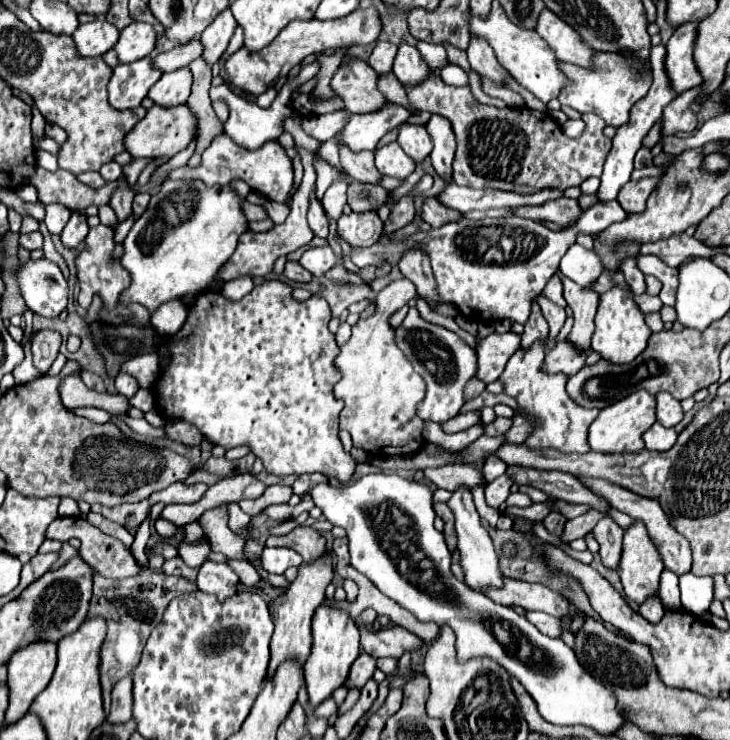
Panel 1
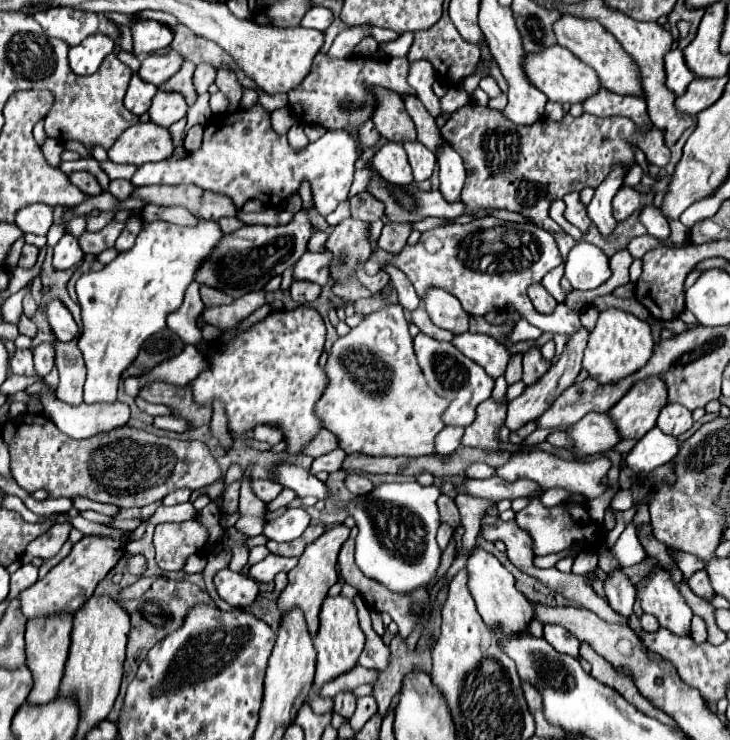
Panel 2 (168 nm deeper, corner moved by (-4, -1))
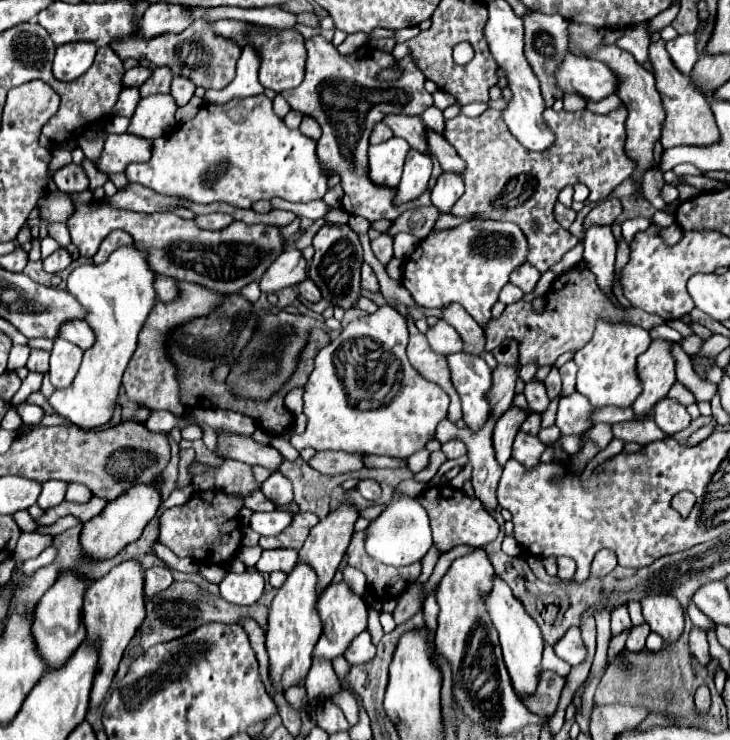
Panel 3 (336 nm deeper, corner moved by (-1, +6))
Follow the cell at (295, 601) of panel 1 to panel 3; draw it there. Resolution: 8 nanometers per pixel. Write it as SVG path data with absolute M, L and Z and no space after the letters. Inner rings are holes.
M342 504L342 506L338 506L334 512L330 512L326 518L322 518L322 520L312 528L308 540L306 540L304 546L300 548L300 552L298 552L298 562L308 564L308 566L316 572L316 576L318 576L318 584L316 584L316 594L318 594L318 596L320 596L322 590L332 582L332 578L334 578L334 574L336 574L336 570L338 570L340 562L342 562L342 556L344 556L344 552L346 552L346 548L348 548L348 540L350 540L350 536L352 536L352 532L354 532L354 522L356 522L356 520L358 520L358 510L352 508L352 506L344 506L344 504Z

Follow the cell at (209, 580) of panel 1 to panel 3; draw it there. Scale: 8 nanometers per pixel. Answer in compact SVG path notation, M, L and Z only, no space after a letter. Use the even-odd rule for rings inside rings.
M246 570L242 574L226 572L220 582L220 594L232 604L254 604L264 590L264 578L256 570Z

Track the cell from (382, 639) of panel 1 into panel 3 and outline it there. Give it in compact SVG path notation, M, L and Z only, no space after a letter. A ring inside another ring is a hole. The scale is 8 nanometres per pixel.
M364 630L364 632L350 644L350 648L348 648L348 652L346 652L344 658L346 658L350 664L364 664L364 662L370 662L374 656L376 656L376 646L372 644L370 634Z

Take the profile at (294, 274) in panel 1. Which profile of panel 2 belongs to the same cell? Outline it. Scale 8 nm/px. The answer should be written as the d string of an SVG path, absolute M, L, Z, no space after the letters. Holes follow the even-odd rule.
M293 281L291 289L289 289L293 301L297 303L309 303L309 301L315 301L321 293L321 287L315 285L315 283L309 283L309 281Z

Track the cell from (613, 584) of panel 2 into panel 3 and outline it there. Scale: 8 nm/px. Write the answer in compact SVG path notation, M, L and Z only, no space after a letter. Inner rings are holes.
M618 606L612 610L612 636L620 634L624 628L630 628L630 616L626 606Z

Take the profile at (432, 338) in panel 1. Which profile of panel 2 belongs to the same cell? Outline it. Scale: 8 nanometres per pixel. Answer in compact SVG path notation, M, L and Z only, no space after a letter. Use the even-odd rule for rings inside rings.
M419 333L415 337L415 355L419 359L419 367L423 369L423 373L427 377L427 383L439 395L451 397L451 405L443 413L445 425L459 425L459 427L471 425L473 419L475 419L475 407L481 401L485 401L493 391L493 379L483 371L483 367L479 367L471 359L467 359L451 343L431 339L431 337L423 335L423 333Z

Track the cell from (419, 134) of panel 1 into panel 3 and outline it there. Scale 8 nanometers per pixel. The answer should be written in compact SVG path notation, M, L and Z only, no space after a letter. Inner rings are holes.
M412 148L406 156L402 182L398 184L398 196L394 202L402 204L402 202L414 200L422 192L426 192L430 174L432 174L432 158L426 156L424 152L418 152Z

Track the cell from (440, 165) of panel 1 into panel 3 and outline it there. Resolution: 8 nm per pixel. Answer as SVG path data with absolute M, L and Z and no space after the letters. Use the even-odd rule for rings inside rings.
M442 172L436 186L432 188L432 204L442 212L450 212L452 204L462 196L464 180L458 172Z

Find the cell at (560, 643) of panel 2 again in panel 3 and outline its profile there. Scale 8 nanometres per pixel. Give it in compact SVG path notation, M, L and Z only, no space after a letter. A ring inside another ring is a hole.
M578 626L568 628L564 632L564 636L554 642L554 652L562 660L566 660L570 666L580 664L586 658L586 648L584 648L584 642L580 638L580 628Z

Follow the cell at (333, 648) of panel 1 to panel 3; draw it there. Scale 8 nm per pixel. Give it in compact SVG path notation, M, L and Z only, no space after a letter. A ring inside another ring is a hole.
M342 580L340 584L330 584L322 596L316 602L316 610L322 620L322 636L314 648L314 658L324 658L324 660L334 660L338 656L344 656L352 640L366 628L366 602L356 596L350 586Z

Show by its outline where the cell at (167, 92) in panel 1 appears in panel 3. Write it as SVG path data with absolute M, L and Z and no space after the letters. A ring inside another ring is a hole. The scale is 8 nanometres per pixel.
M154 94L148 98L142 98L134 116L132 124L128 126L128 132L156 140L158 136L164 136L168 130L172 130L174 112L178 110L176 100L170 94Z

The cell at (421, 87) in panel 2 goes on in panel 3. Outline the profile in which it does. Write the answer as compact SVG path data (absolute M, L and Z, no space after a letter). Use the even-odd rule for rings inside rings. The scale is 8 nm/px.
M430 106L430 108L422 114L422 120L424 120L424 124L426 124L426 126L430 126L430 128L432 128L432 130L436 130L436 132L442 132L442 128L444 128L442 110L440 110L440 108L436 108L436 106Z

